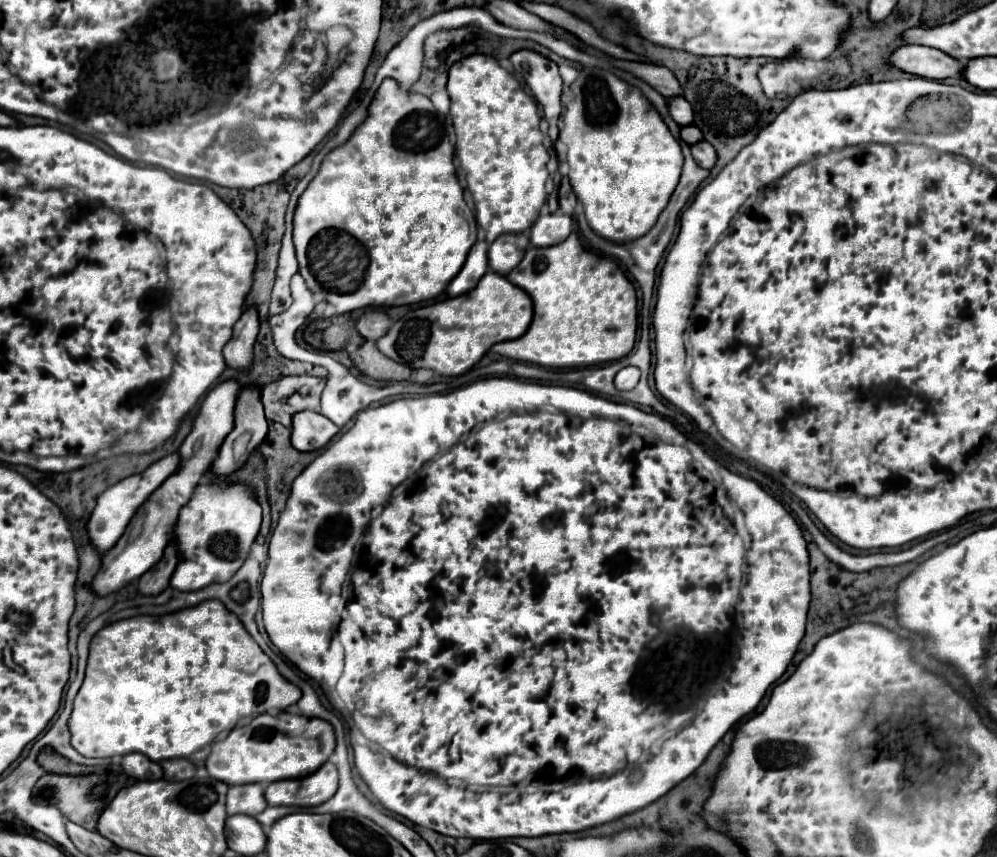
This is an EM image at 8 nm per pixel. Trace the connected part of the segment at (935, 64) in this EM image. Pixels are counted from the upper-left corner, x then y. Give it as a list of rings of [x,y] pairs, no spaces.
[[[900,46],[890,54],[890,64],[902,72],[916,74],[922,78],[934,78],[934,80],[944,80],[950,76],[960,74],[962,64],[950,58],[944,52],[938,52],[936,48],[928,46]]]

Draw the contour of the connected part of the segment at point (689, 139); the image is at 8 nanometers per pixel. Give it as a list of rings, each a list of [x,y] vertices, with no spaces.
[[[682,126],[682,130],[680,130],[680,136],[682,136],[682,140],[686,142],[686,144],[696,144],[696,142],[700,142],[702,140],[702,132],[696,128],[696,126]]]

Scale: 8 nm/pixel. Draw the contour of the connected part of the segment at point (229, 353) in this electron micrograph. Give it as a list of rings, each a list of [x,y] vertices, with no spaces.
[[[246,306],[238,324],[234,324],[234,332],[230,342],[224,348],[226,364],[236,370],[246,370],[252,362],[252,344],[258,334],[258,312],[254,306]]]

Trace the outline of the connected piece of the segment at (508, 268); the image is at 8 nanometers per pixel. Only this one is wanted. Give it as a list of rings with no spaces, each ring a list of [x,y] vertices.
[[[502,234],[498,240],[494,240],[488,248],[488,268],[492,272],[498,272],[500,276],[506,276],[512,272],[528,246],[528,236],[526,234]]]

